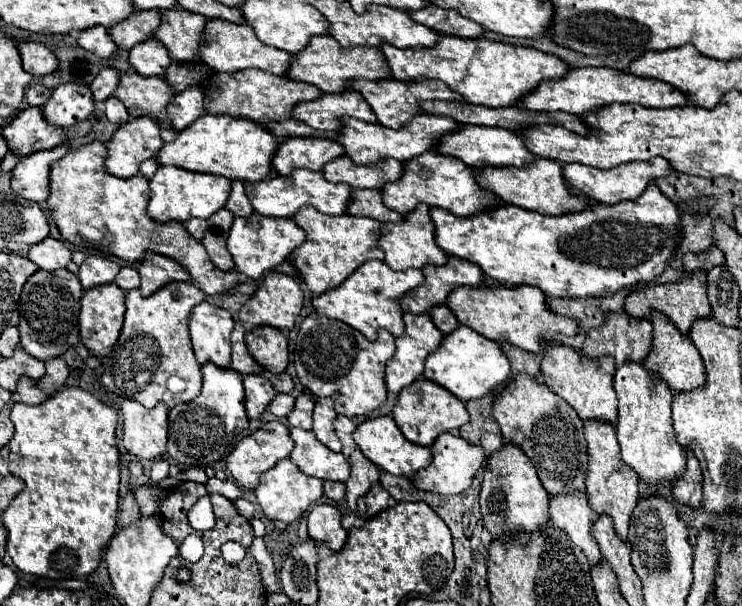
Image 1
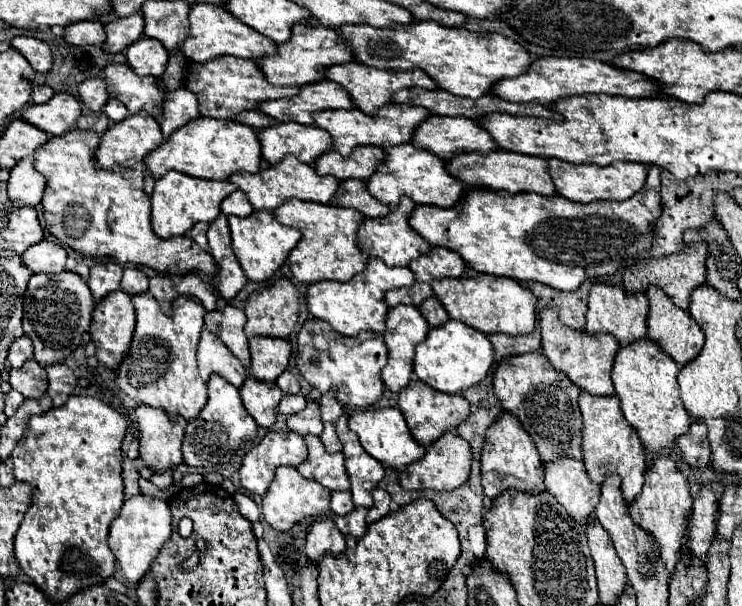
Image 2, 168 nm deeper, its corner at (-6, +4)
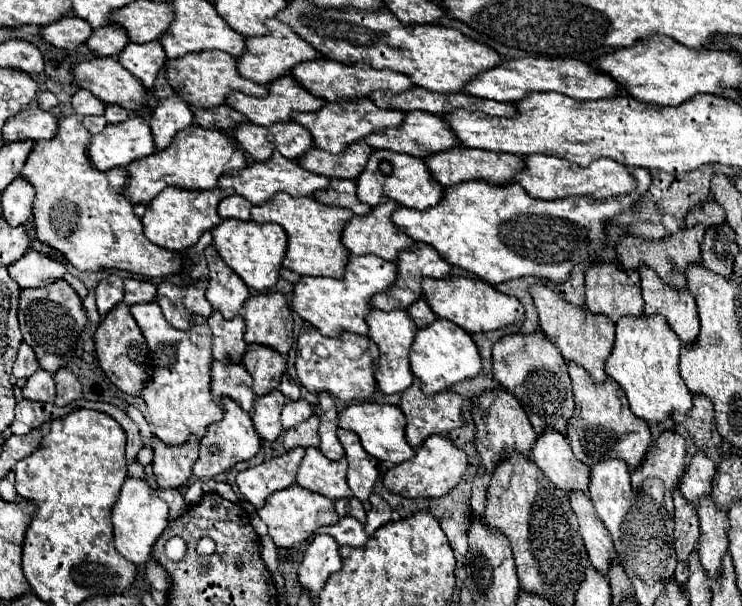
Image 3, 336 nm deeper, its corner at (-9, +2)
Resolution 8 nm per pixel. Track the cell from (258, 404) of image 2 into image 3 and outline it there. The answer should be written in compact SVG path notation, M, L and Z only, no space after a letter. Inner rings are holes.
M273 390L265 396L257 396L255 402L253 402L253 424L255 424L255 430L259 432L261 438L273 442L281 436L283 432L283 426L281 426L281 420L279 420L279 414L281 414L281 408L285 404L285 396L279 392L279 390Z

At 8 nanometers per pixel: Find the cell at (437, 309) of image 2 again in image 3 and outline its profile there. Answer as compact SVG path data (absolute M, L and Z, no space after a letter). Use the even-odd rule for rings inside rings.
M419 298L417 302L413 302L413 304L409 306L409 312L411 312L413 322L415 322L419 328L425 328L425 326L429 326L429 324L433 324L433 322L437 320L435 312L429 308L429 304L427 304L423 298Z

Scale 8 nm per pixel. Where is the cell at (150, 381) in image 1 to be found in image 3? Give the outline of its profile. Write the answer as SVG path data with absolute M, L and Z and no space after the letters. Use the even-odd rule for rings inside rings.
M157 302L133 304L131 314L143 332L153 358L151 380L145 382L145 388L139 394L149 408L149 424L153 434L171 446L183 444L187 434L201 438L205 428L223 416L221 406L215 404L209 392L209 364L213 356L205 318L195 314L189 330L175 330L163 318Z

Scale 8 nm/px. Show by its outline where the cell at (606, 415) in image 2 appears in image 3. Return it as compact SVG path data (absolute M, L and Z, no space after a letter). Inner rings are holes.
M569 364L569 376L573 382L575 414L569 420L567 436L569 436L575 458L587 466L597 464L599 460L619 458L619 460L627 462L629 472L635 472L639 468L639 464L643 462L649 442L651 442L649 424L645 424L645 420L637 420L633 416L633 412L629 412L629 404L617 382L607 378L607 382L595 384L591 380L591 376L577 364ZM591 452L601 452L601 456L597 458Z

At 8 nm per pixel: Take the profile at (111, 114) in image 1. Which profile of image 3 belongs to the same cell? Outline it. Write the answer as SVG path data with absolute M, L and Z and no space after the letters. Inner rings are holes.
M105 106L105 120L109 122L109 124L119 124L119 122L125 122L127 118L129 118L129 112L125 110L125 108L121 108L121 106Z

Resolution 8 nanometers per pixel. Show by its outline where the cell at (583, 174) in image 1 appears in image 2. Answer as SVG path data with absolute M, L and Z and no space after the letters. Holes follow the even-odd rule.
M548 158L548 172L554 180L556 192L572 202L592 202L592 200L626 200L634 192L638 192L646 182L648 166L632 164L632 162L614 162L610 166L594 166L594 164L570 164L558 158Z

